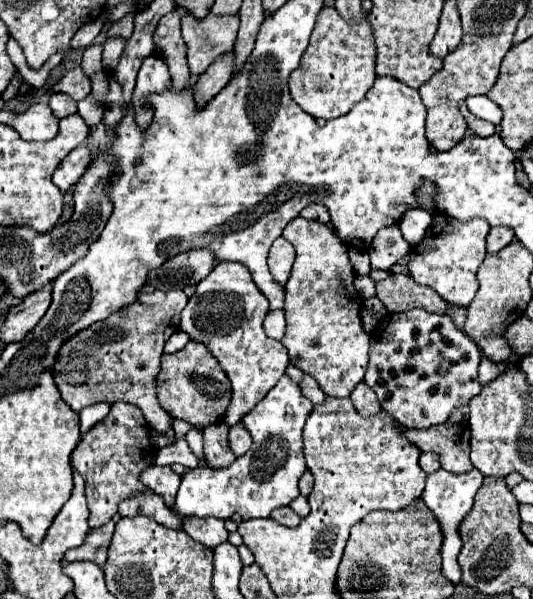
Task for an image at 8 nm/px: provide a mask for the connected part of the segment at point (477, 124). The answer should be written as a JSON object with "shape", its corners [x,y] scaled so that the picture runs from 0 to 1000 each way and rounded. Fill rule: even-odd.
{"shape":[[[865,169],[859,180],[863,180],[863,187],[871,190],[871,197],[874,197],[874,204],[878,204],[878,214],[886,214],[889,220],[897,220],[897,227],[916,227],[916,224],[927,220],[927,207],[919,207],[919,204],[912,204],[912,200],[889,197],[889,194],[878,187],[872,169]]]}

